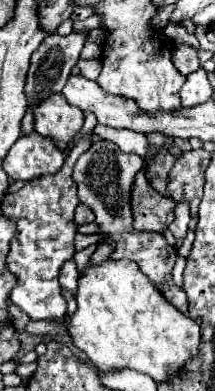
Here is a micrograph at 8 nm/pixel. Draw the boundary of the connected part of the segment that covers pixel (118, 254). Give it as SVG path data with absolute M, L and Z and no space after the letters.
M99 140L93 142L93 146L77 160L73 178L79 186L79 200L87 204L95 212L95 222L99 224L99 230L109 234L107 242L115 242L117 250L111 254L113 260L127 258L137 262L143 274L149 276L149 280L161 288L165 278L171 274L175 264L177 250L167 244L163 234L157 232L141 232L135 234L133 230L133 216L129 206L129 192L131 182L135 180L135 174L143 168L143 158L137 154L123 154L113 142Z

